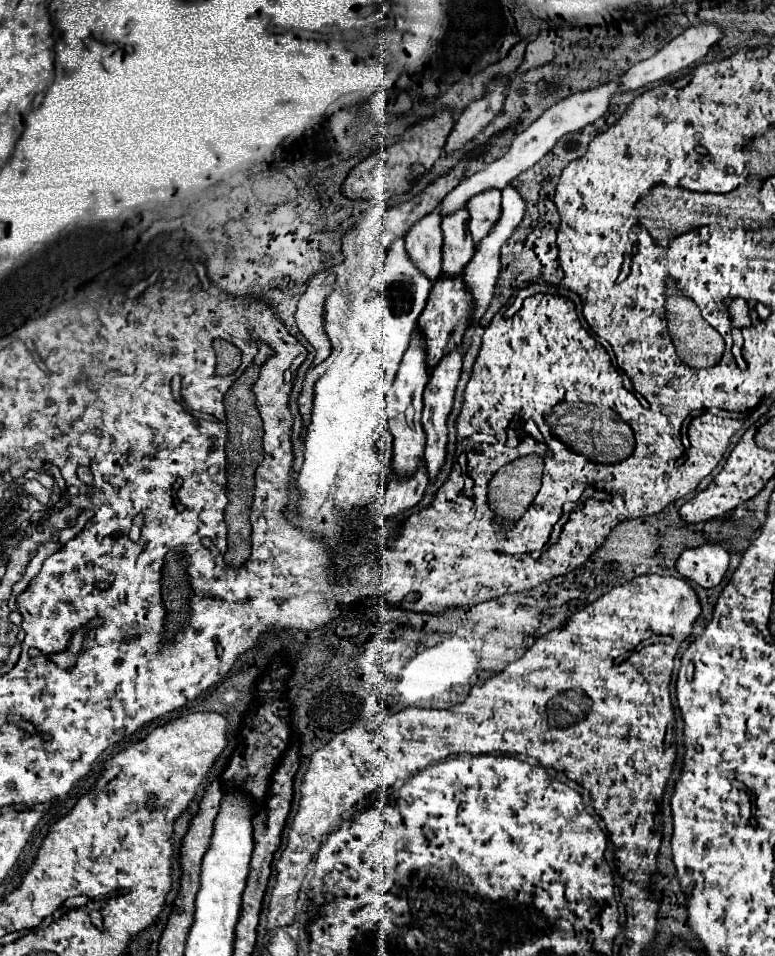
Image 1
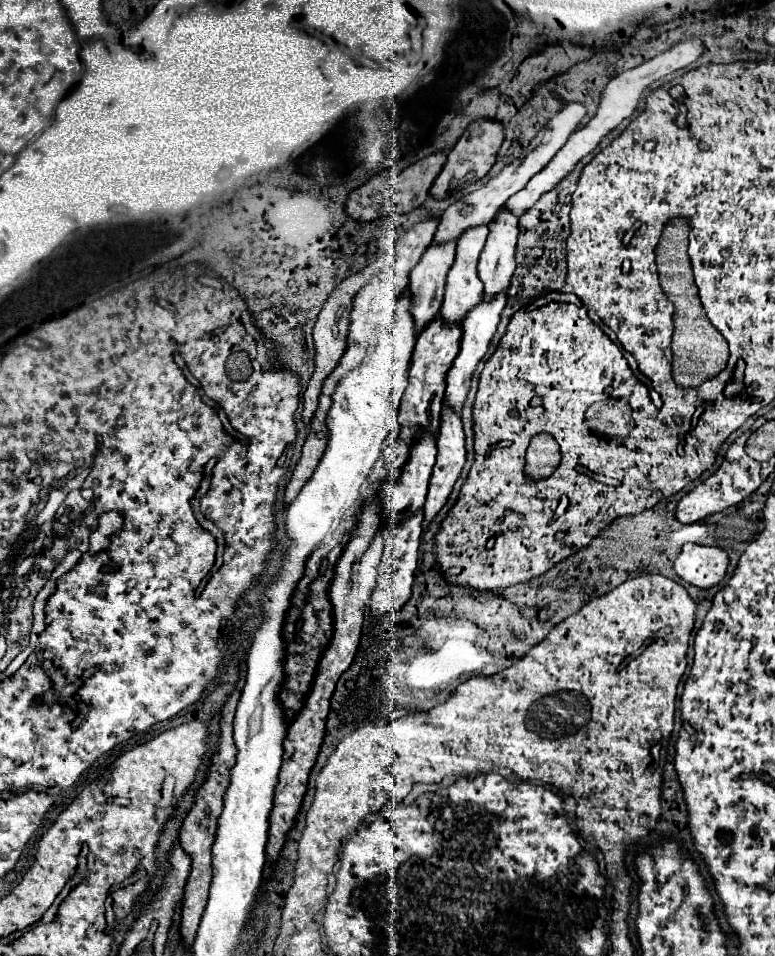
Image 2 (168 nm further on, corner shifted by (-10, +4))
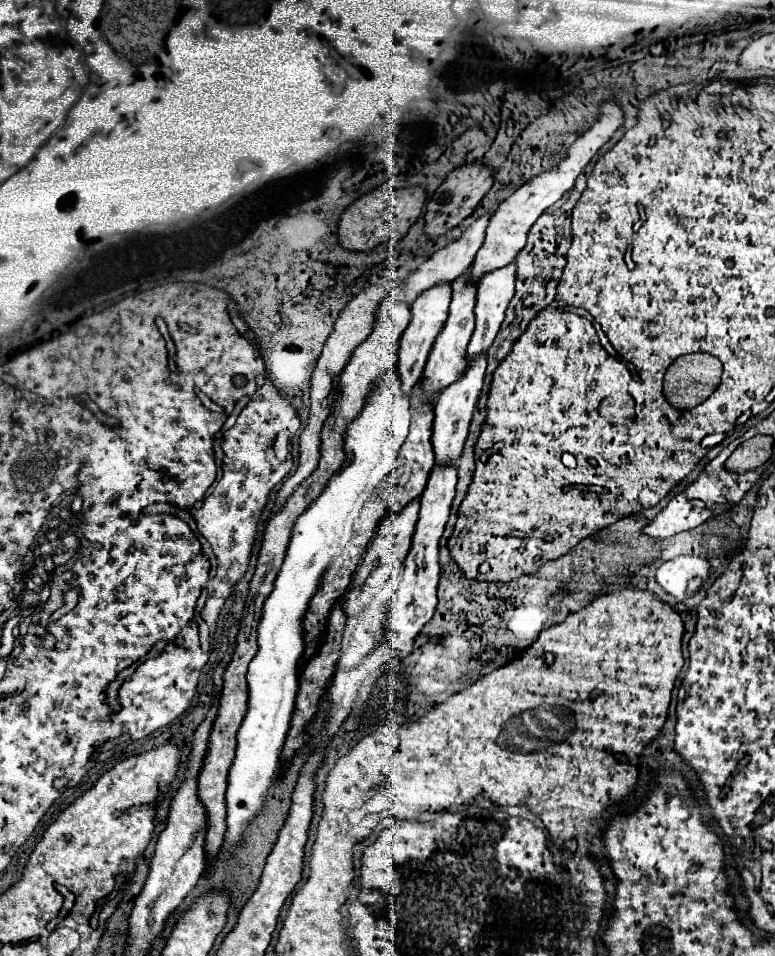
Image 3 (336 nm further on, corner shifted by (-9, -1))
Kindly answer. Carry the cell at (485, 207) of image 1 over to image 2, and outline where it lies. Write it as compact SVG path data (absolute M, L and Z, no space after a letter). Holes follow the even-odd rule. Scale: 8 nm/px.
M502 206L488 224L488 230L488 240L480 254L478 276L484 282L486 296L492 296L508 288L510 276L516 268L514 248L518 238L518 218Z

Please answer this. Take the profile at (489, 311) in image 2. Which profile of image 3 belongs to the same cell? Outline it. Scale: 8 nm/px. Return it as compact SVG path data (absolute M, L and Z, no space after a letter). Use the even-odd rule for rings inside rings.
M479 359L479 363L475 363L475 367L467 367L467 371L463 373L463 379L459 379L459 383L455 383L455 387L447 387L447 391L443 391L443 395L439 395L439 403L435 405L435 421L433 421L433 435L431 435L431 445L433 445L437 467L455 465L457 459L461 457L463 443L469 435L473 411L475 411L475 405L477 405L481 389L483 389L485 367L487 367L487 359Z

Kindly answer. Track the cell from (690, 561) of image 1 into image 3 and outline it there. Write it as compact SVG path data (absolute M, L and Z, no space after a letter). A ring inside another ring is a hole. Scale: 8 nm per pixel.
M683 555L665 561L657 569L657 583L665 593L673 595L677 601L683 601L699 591L699 587L709 579L709 563L703 557Z

